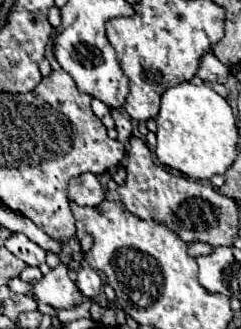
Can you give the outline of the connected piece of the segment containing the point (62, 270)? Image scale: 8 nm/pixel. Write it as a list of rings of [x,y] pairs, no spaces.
[[[61,264],[49,274],[45,274],[41,280],[33,280],[31,294],[39,304],[49,304],[53,308],[75,308],[83,304],[87,298],[81,294],[81,290],[73,284],[73,280],[67,276],[67,266]]]

